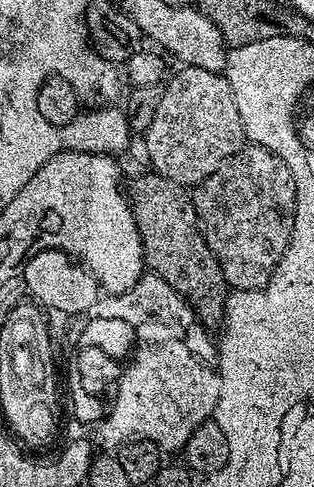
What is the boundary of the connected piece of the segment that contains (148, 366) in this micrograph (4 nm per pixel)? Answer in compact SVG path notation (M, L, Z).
M156 341L135 350L140 360L140 441L152 441L165 454L183 450L190 435L216 412L220 384L199 366L201 354L184 341Z

